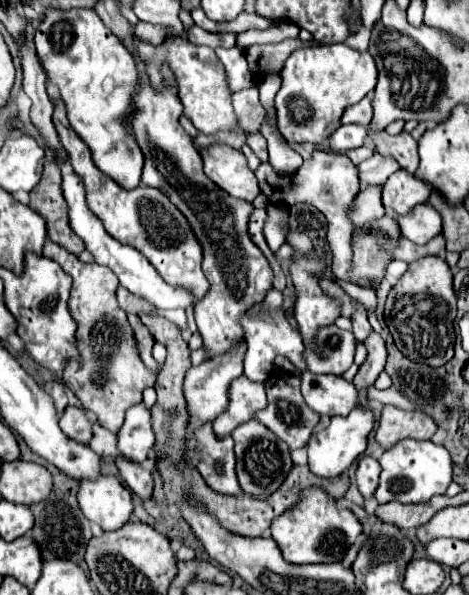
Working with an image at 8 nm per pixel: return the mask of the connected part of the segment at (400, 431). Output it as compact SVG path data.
M385 405L379 417L379 427L375 431L377 443L387 451L401 439L431 439L437 431L429 417L413 411L401 411L393 405Z

